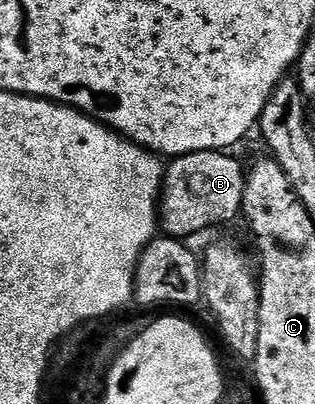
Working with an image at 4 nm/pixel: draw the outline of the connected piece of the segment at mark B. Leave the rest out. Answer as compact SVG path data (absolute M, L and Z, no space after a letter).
M200 151L199 153L187 153L186 155L178 155L172 160L173 164L168 164L161 188L161 198L159 200L159 227L168 238L180 239L182 241L189 241L192 235L201 235L208 227L221 227L224 223L229 223L233 218L242 214L241 206L243 205L243 193L245 192L245 176L247 174L246 168L241 168L241 163L237 159L232 159L232 154L223 151Z

